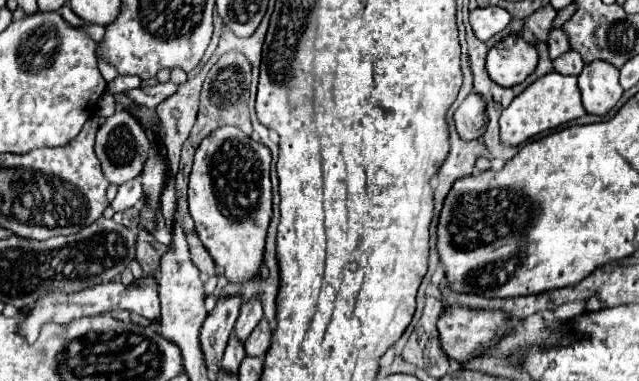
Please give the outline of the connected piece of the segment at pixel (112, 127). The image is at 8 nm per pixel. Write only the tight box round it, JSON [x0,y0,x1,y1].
[95,108,149,184]

